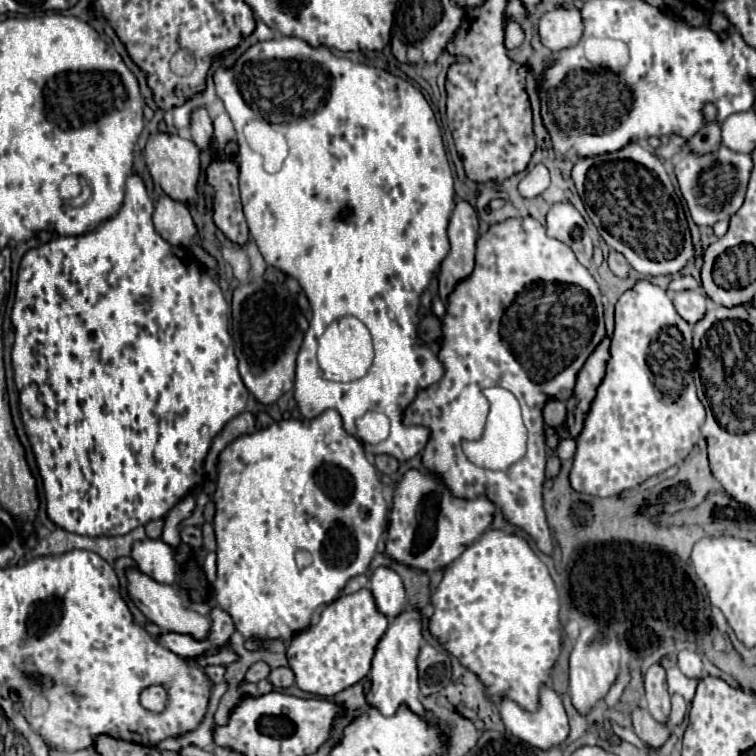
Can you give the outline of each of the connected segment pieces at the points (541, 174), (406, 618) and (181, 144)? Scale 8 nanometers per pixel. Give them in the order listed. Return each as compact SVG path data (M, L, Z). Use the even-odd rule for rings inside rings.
M535 165L531 173L525 175L525 179L519 183L519 193L523 197L537 197L549 187L549 171L545 165Z
M407 609L389 621L387 631L377 643L373 667L371 667L371 689L367 693L367 703L375 705L383 715L393 715L401 703L407 703L413 713L423 715L425 709L419 701L419 677L417 677L417 655L423 641L421 633L421 611Z
M153 133L145 147L147 167L155 183L163 189L165 195L169 195L173 201L181 201L185 205L193 205L197 197L197 181L201 175L201 163L199 163L199 149L193 141L183 139L179 135L169 133Z

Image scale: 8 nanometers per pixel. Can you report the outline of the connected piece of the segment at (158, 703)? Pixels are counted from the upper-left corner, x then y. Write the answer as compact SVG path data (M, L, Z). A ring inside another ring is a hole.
M151 685L141 691L141 705L151 713L161 713L167 705L167 693L163 685Z

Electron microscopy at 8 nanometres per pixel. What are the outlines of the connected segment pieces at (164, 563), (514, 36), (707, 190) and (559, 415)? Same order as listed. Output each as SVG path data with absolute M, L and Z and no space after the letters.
M141 541L133 545L135 565L159 583L177 583L177 563L173 559L175 549L163 541Z
M509 21L505 23L505 47L507 49L515 49L523 43L525 39L525 33L523 33L523 27L517 23L517 21Z
M721 145L721 149L715 155L699 157L695 153L683 153L683 157L679 157L679 163L675 165L675 175L681 193L689 205L689 213L699 227L707 227L721 219L729 219L743 205L751 167L751 155L735 153L725 145Z
M553 399L553 401L549 401L549 403L545 405L545 409L543 409L545 425L547 425L547 427L553 427L553 429L563 427L565 415L567 415L567 411L565 411L565 403L563 403L563 401L555 401L555 399Z

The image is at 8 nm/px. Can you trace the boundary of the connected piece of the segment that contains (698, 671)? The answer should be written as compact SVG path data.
M683 649L683 651L679 651L677 657L679 657L677 665L687 677L703 677L701 657L693 649Z

